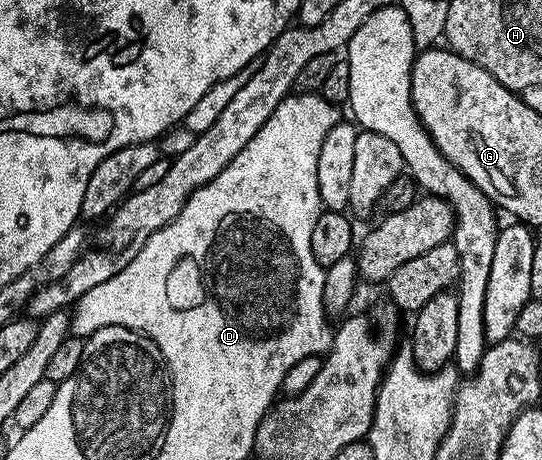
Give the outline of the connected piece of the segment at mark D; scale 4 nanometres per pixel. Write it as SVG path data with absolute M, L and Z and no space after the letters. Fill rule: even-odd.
M289 94L286 99L278 106L278 110L274 110L274 114L270 114L270 118L262 126L262 130L258 130L258 134L254 134L254 138L250 138L250 142L246 142L246 146L232 161L225 166L222 174L218 174L210 182L206 182L198 190L194 190L194 194L190 194L190 198L186 202L186 206L182 206L182 210L178 214L178 218L174 218L174 222L170 222L166 226L162 226L160 232L150 234L150 242L146 242L146 246L142 250L138 250L138 258L126 266L126 270L122 270L118 274L114 274L114 278L110 282L104 282L102 286L94 286L94 290L90 290L86 296L77 300L71 309L72 326L71 335L87 338L96 333L97 328L105 328L106 326L122 326L123 328L133 328L135 332L141 332L144 336L150 337L158 346L158 350L162 354L164 363L168 366L168 379L170 381L170 419L167 428L180 428L180 404L212 404L212 396L272 396L281 391L281 384L286 377L286 372L290 370L296 362L302 358L310 358L311 356L319 356L327 353L332 346L332 338L334 335L333 325L330 323L330 317L324 310L324 299L322 298L322 286L324 285L324 274L326 269L318 262L314 262L314 250L310 250L310 234L314 234L314 222L318 222L322 205L320 203L320 195L318 194L318 153L322 150L322 138L326 138L326 134L330 134L330 130L334 130L334 126L341 123L341 109L337 105L331 104L320 94L313 95L295 95Z

